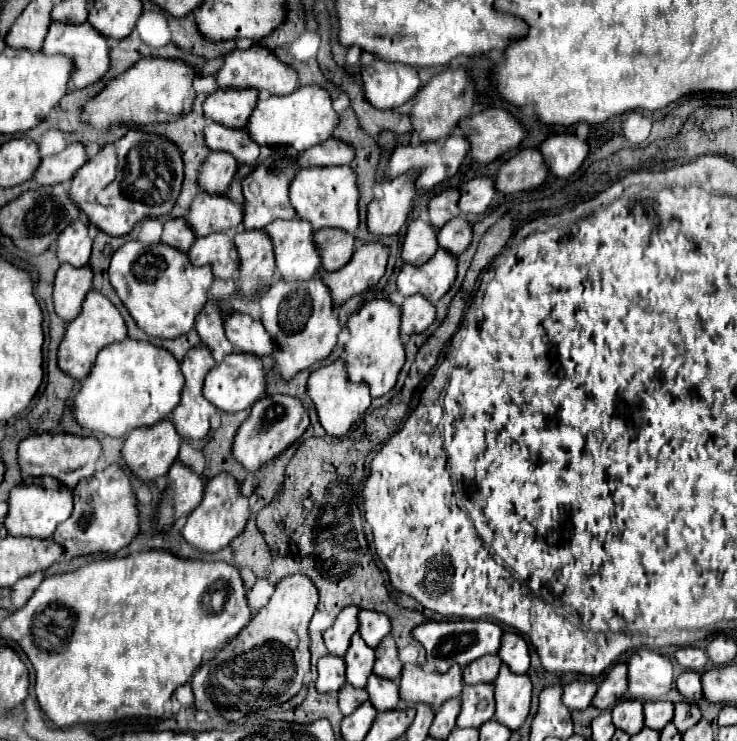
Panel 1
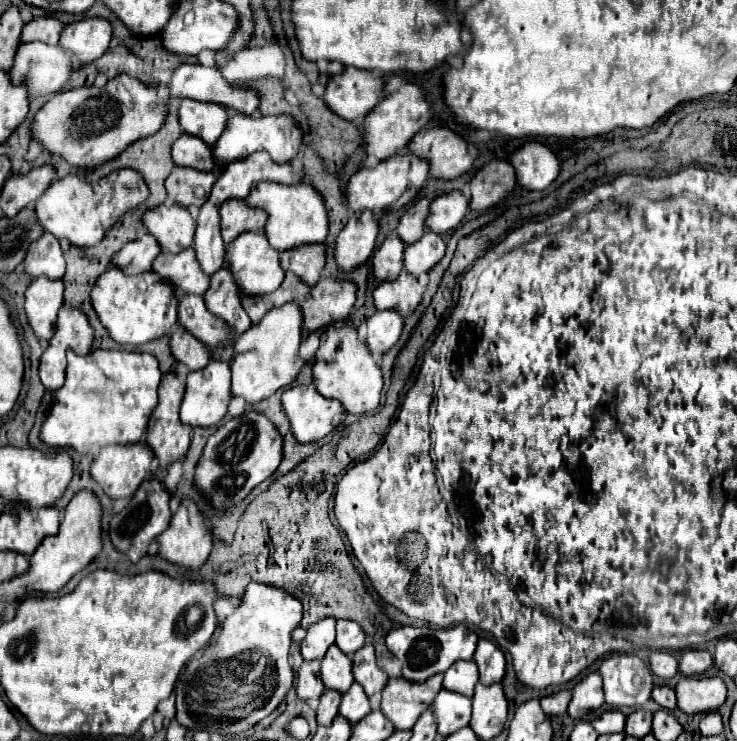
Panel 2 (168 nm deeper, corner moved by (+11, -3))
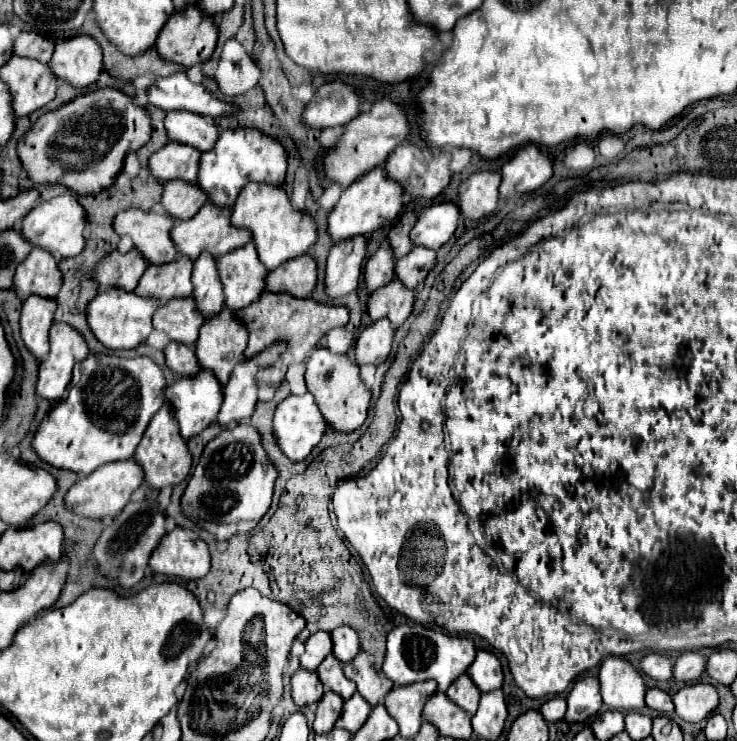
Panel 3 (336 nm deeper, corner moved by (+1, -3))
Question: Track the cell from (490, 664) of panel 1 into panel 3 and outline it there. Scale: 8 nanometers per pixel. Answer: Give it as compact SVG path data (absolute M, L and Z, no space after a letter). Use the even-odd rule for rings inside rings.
M465 672L461 674L447 690L447 696L459 704L463 710L467 710L469 714L473 714L479 706L479 698L481 698L481 690L475 686L475 682L471 680L471 676Z

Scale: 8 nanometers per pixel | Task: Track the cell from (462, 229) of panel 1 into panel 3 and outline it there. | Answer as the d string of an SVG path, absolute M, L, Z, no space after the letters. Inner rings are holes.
M415 246L409 256L397 260L395 274L399 280L403 280L403 284L407 284L407 288L417 288L435 266L435 258L437 254L433 250Z

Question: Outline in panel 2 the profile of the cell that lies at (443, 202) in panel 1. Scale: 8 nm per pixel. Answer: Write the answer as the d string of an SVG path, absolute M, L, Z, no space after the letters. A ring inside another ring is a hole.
M417 200L411 204L411 208L401 216L399 224L397 224L397 236L405 242L405 244L413 244L417 242L423 234L425 234L425 216L429 214L429 200Z

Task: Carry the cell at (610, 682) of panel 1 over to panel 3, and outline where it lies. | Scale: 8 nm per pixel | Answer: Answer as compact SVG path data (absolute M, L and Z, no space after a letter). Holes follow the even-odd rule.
M587 676L579 682L575 682L573 690L567 696L567 722L585 722L593 718L603 708L601 698L601 686L599 680L593 676Z

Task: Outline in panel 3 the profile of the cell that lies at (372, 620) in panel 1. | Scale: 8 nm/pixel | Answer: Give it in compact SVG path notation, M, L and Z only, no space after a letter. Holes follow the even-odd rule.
M339 626L331 632L331 636L333 636L333 654L341 662L349 662L353 656L357 656L361 652L359 634L353 628Z

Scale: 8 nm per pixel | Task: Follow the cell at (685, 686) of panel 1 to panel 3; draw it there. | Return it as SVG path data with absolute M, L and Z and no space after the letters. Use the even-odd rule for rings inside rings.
M651 688L647 692L647 706L657 710L657 712L663 712L663 714L671 714L675 710L673 698L667 692L659 690L659 688Z

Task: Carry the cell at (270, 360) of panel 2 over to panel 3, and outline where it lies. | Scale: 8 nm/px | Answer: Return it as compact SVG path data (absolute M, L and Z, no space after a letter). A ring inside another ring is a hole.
M275 342L271 346L267 346L263 352L247 358L245 362L239 362L231 376L229 382L223 388L223 408L219 412L219 420L217 424L221 428L227 428L229 424L235 424L239 420L249 418L255 412L257 406L257 372L265 370L269 364L273 364L281 352L285 350L283 342Z

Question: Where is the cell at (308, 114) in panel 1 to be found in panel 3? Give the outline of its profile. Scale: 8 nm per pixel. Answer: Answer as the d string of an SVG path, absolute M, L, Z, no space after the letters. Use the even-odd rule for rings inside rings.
M225 128L221 130L215 148L203 152L197 184L207 192L209 202L219 206L233 206L237 194L245 188L247 182L283 184L287 172L287 158L289 154L285 146L257 128Z

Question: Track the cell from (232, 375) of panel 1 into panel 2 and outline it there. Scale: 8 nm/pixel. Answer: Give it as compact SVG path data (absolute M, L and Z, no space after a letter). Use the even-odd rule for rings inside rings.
M211 360L203 370L195 370L195 372L187 374L185 394L183 394L179 418L181 418L183 424L187 424L191 428L215 426L215 424L219 424L223 420L229 400L231 400L231 372L229 372L229 364Z

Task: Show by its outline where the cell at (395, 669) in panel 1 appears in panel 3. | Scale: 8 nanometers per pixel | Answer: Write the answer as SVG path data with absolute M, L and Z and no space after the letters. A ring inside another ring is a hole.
M359 652L351 662L345 664L345 676L357 684L357 692L371 704L383 702L385 694L391 692L393 682L375 670L373 656L369 652Z

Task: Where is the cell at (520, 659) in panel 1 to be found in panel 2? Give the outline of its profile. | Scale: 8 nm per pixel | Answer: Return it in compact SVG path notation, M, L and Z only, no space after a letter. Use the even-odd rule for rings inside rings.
M479 640L473 662L479 668L479 680L485 686L501 682L501 678L505 674L505 656L493 642Z

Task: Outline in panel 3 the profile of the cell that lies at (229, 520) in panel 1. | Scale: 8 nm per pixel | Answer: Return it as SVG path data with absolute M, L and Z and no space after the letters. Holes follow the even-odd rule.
M177 526L173 532L163 536L161 544L151 554L149 566L157 574L173 574L173 576L181 576L185 580L195 580L195 578L201 578L201 576L205 576L209 572L211 556L209 556L207 544L201 538L195 538L193 530Z

